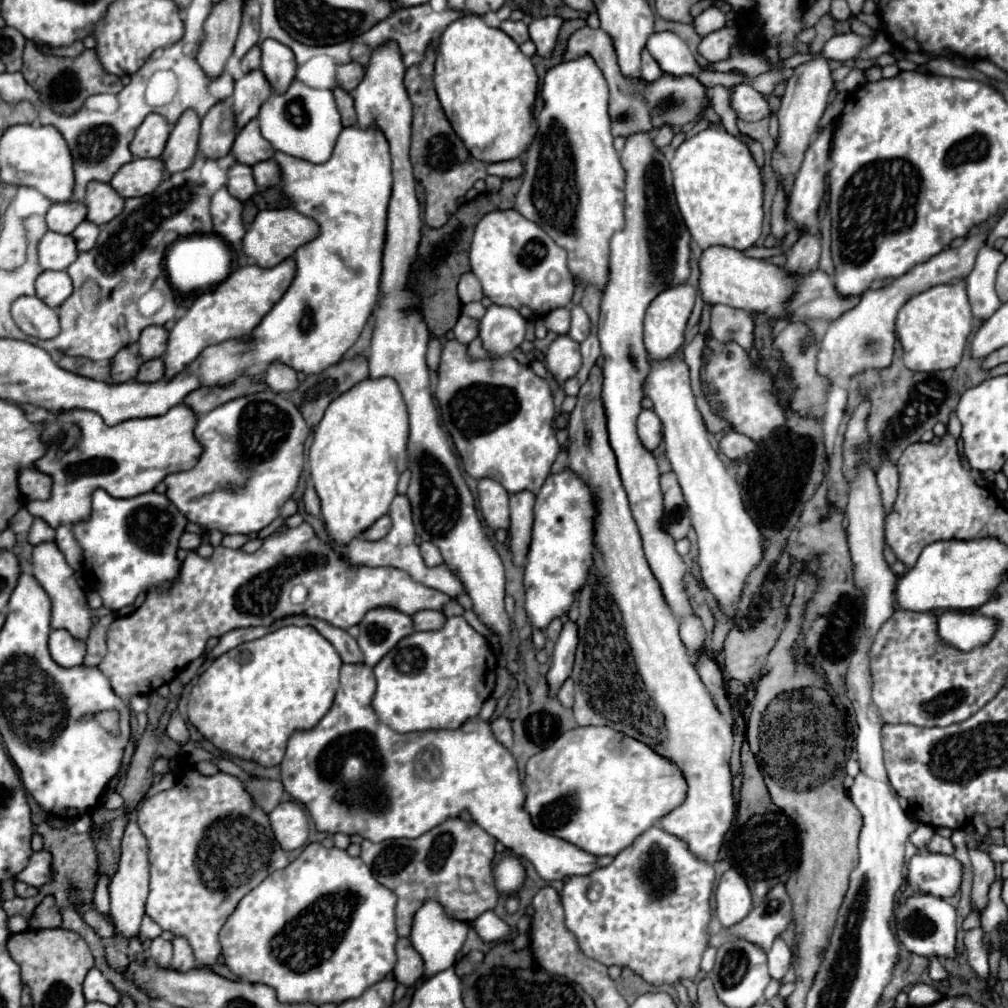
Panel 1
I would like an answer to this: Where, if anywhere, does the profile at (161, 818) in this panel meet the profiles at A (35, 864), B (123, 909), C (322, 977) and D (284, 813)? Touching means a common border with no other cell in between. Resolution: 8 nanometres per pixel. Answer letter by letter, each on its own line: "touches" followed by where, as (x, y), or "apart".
A: apart
B: touches (148, 858)
C: touches (241, 900)
D: touches (275, 837)

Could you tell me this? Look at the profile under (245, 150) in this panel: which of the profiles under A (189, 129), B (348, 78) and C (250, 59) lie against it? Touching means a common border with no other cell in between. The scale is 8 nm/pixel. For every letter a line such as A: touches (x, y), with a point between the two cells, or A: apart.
A: apart
B: apart
C: apart

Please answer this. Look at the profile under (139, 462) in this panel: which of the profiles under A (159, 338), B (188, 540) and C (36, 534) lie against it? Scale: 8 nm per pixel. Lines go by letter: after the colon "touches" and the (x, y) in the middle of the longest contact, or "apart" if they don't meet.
A: apart
B: apart
C: touches (45, 523)

